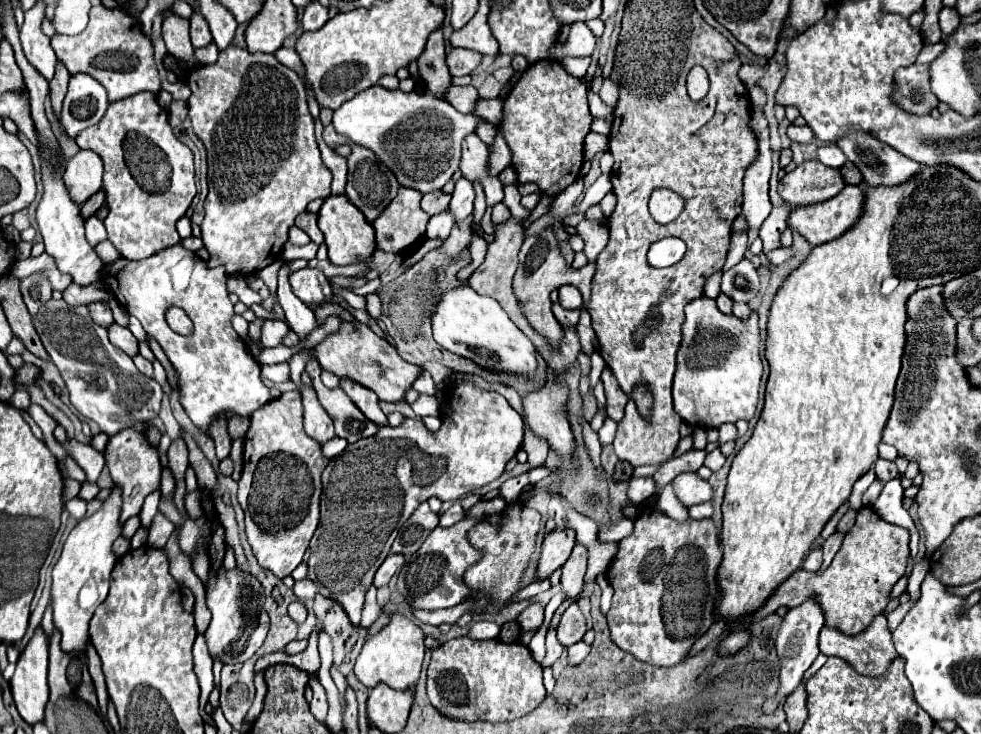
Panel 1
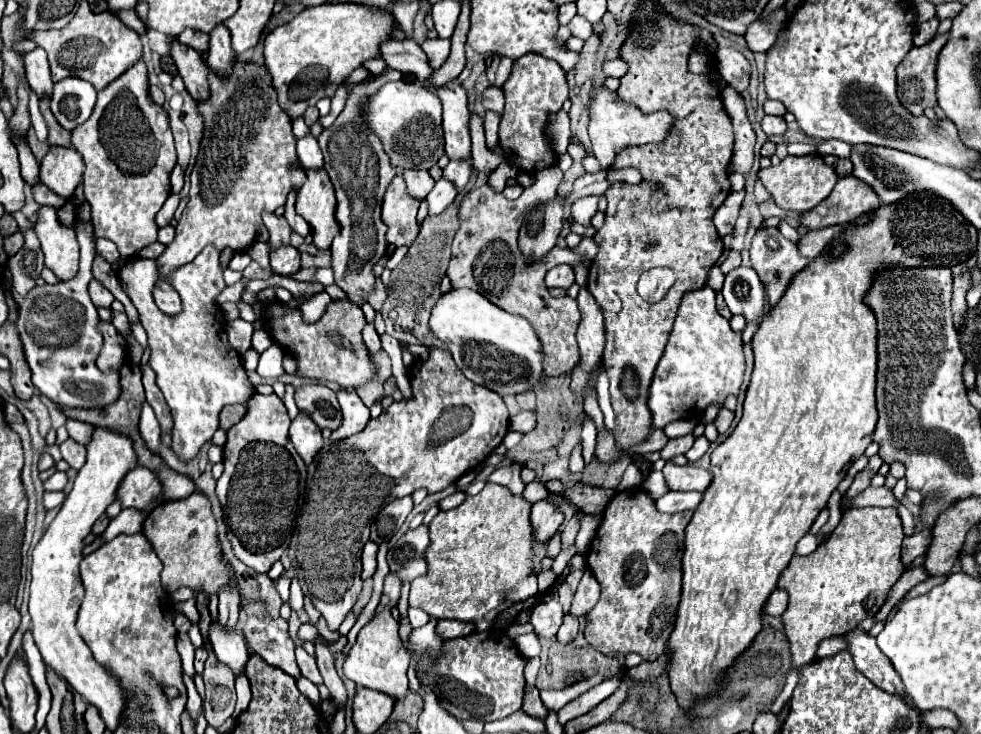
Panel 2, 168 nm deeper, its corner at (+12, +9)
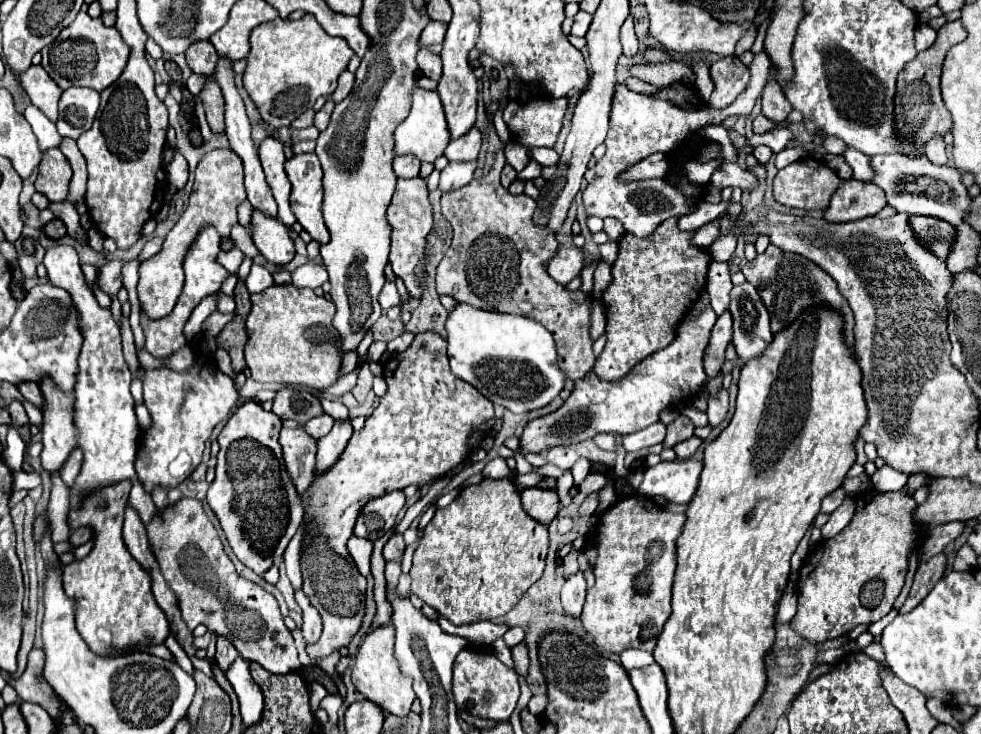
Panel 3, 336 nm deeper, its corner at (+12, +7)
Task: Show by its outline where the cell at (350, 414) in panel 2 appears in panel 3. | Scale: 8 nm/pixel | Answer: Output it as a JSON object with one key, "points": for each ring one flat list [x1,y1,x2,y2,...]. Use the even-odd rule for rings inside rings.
{"points":[[346,420,346,422,334,422,332,430,318,440,316,476,324,474,326,470,330,470,330,466,334,466,334,462,346,448,350,436,352,436,352,426,350,426,350,420]]}

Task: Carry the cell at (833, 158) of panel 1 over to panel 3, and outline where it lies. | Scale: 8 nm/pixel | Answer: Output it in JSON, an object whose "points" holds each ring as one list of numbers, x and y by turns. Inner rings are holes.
{"points":[[846,148,844,158,846,158,846,162,850,162,856,180,860,180,860,182,872,182,874,180,876,170,872,168,872,162,870,162,870,158,866,154,862,154,862,152,854,150,854,148]]}

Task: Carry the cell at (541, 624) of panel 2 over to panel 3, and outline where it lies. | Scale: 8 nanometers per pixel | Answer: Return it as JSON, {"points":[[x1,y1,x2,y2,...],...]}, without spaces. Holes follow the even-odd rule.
{"points":[[438,616,438,624,448,634,464,636,470,644,476,644,476,646,490,646,496,638,504,636,504,632,506,632,506,626,498,626,494,622,476,622,476,624,468,624,468,626,454,626,444,616]]}

